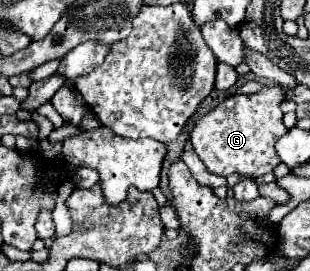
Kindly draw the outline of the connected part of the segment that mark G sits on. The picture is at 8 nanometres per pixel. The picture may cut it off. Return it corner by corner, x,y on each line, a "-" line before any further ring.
264,87
252,95
232,95
222,101
212,113
204,115
192,131
192,147
202,159
202,163
214,173
228,177
240,173
244,177
260,177
270,173
278,163
274,143
288,131
282,123
280,103
284,93
280,87

